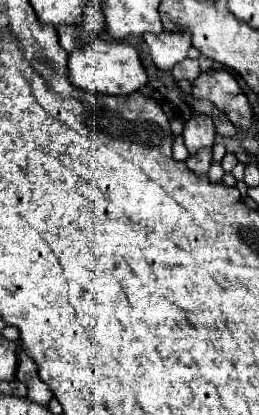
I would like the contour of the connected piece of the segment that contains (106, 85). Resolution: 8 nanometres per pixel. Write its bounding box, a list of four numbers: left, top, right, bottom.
[69,38,147,96]

